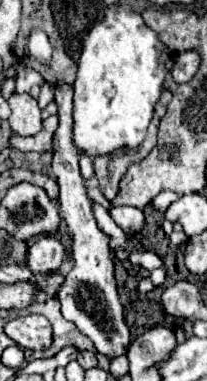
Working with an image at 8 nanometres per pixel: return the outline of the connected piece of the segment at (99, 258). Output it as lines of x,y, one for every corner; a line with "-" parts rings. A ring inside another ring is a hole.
59,84
55,88
55,104
57,104
57,116
59,116
59,126
55,130
53,138
53,174
59,184
59,210
61,216
65,218
71,238
73,238
73,260
75,266
73,270
65,276
63,286
59,288
59,300
61,300
61,312
67,320
71,320
83,334
87,334
97,352
115,358
127,352
129,346
129,328
123,318
123,306
119,302
117,286
115,286
115,276
113,276
113,260
111,260
111,250
109,250
109,238
103,234
93,218
91,210
91,200
87,198
87,190
79,172
79,152
73,146
73,86
71,84
-
95,302
103,304
101,316
93,310

